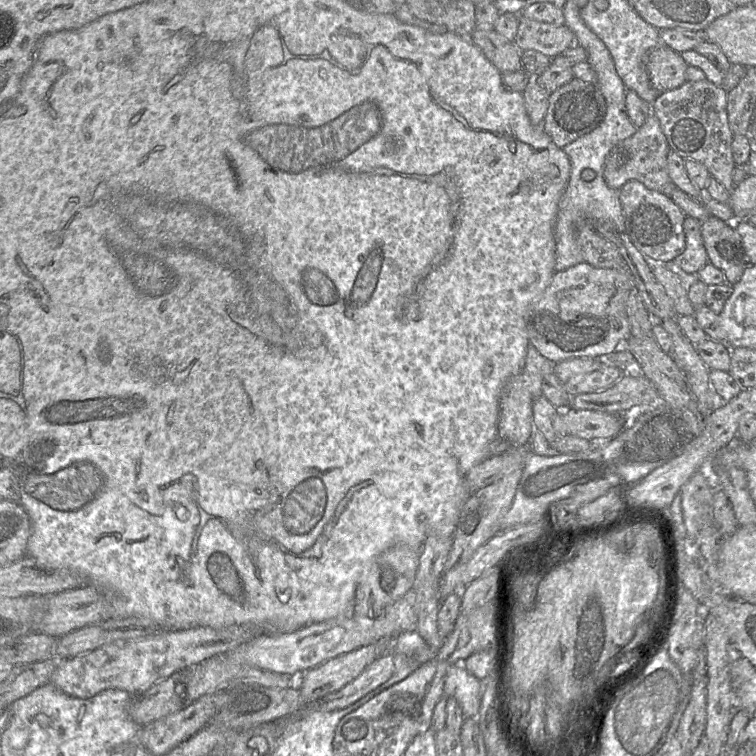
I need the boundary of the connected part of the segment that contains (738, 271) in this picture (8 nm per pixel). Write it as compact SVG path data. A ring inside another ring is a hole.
M712 215L701 226L708 262L722 270L730 285L735 285L751 265L735 226L735 221L724 222Z

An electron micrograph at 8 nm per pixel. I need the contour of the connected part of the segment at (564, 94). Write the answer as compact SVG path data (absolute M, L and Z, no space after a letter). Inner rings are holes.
M573 78L550 94L543 129L555 145L563 148L598 127L606 115L606 101L597 85Z

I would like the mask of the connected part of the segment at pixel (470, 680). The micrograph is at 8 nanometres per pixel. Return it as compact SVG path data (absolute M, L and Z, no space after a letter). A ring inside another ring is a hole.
M452 665L444 679L444 696L454 697L464 718L476 718L482 698L482 681L460 665Z

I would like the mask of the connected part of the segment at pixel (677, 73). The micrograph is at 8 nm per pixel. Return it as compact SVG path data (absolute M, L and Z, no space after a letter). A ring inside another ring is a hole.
M664 44L647 53L645 66L651 84L659 92L676 89L686 82L685 72L689 65L683 60L680 53Z

